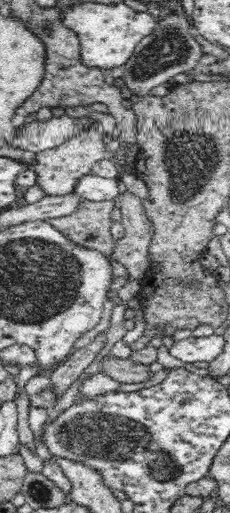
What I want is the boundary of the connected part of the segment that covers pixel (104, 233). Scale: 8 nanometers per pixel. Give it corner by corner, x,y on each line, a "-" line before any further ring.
85,200
77,212
47,221
67,233
71,239
87,247
97,247
109,255
114,243
110,229
111,214
117,207
116,201

